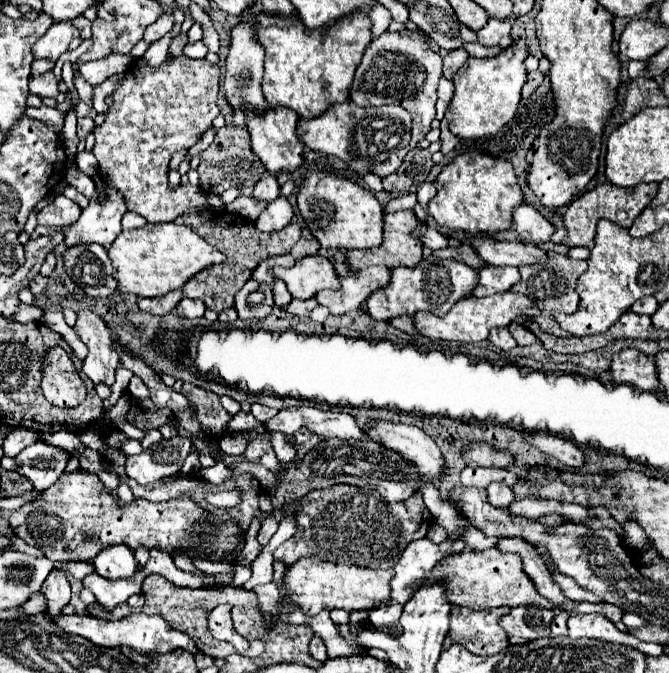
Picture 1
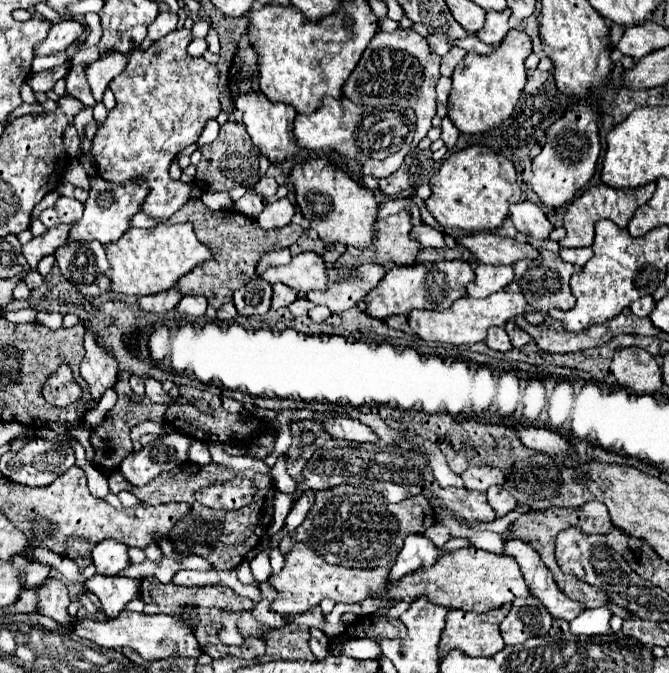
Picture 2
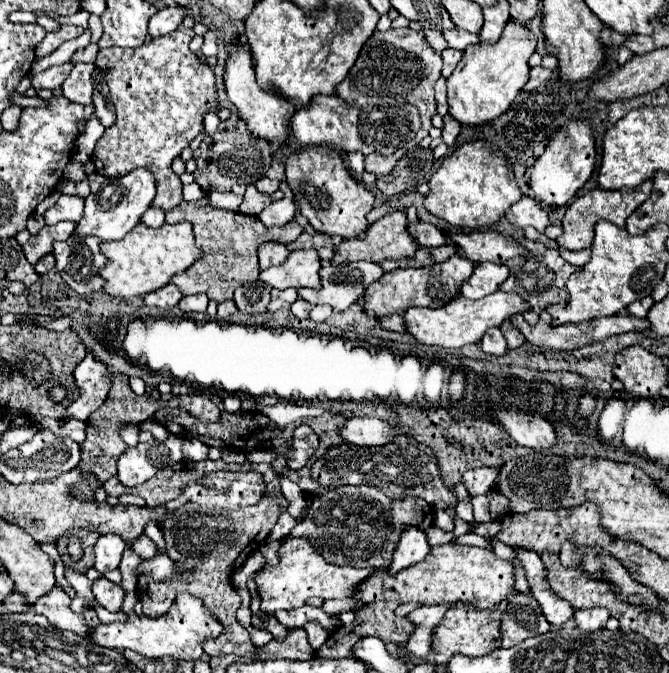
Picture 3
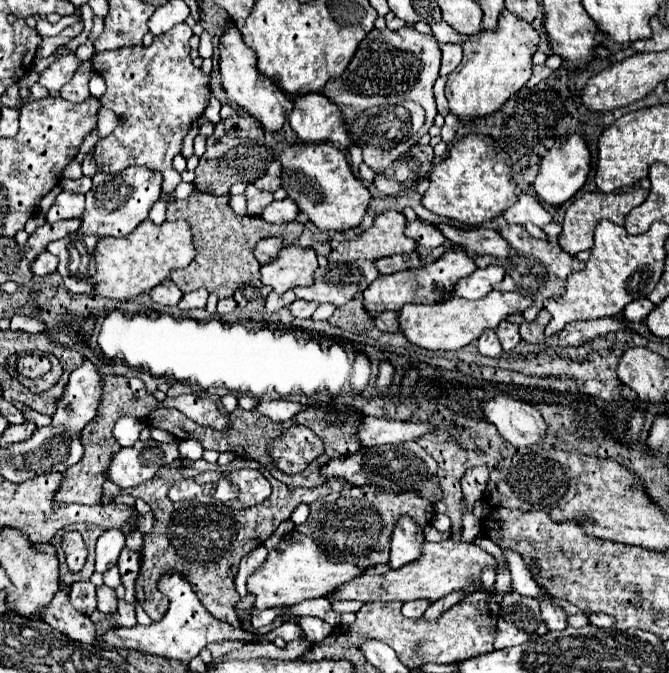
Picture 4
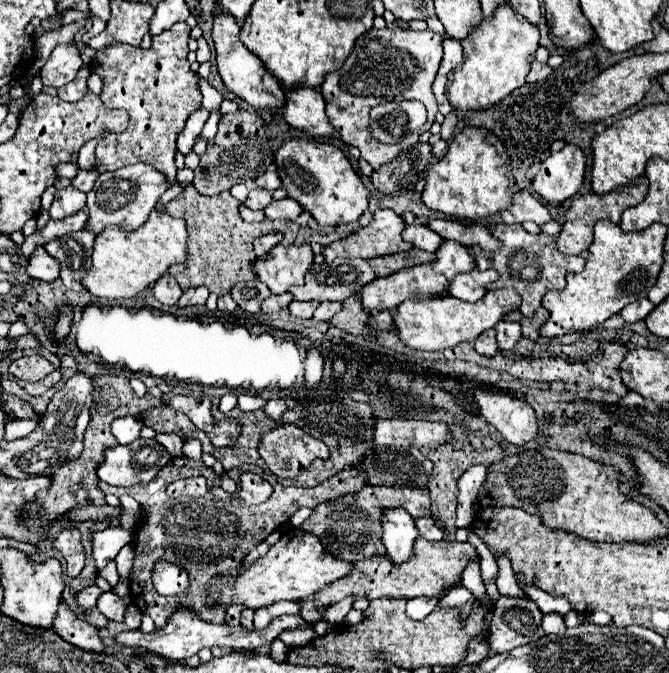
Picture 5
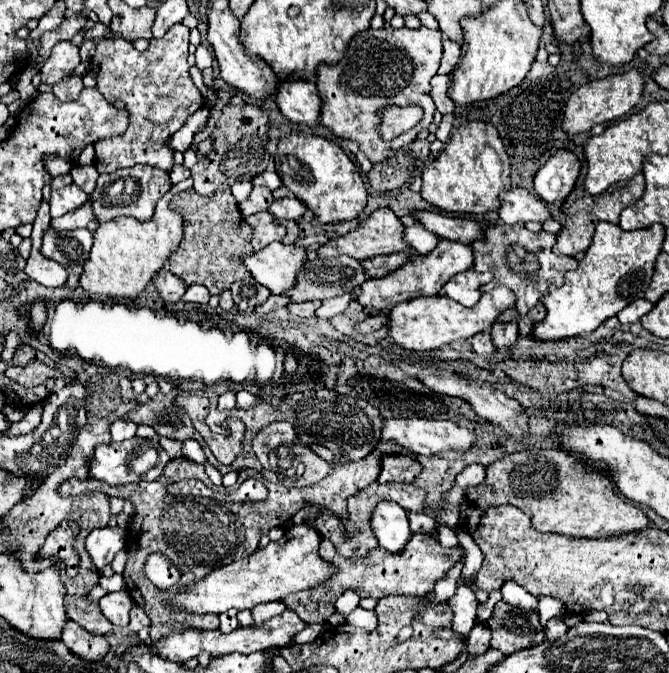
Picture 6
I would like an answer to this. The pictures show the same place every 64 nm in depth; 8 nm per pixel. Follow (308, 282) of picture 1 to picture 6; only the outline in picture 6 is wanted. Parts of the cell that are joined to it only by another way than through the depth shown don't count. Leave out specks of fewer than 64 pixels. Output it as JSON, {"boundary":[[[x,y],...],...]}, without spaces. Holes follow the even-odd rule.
{"boundary":[[[272,242],[260,252],[242,258],[246,270],[272,294],[282,294],[296,284],[296,272],[302,268],[304,260],[304,248],[286,246],[282,242]]]}

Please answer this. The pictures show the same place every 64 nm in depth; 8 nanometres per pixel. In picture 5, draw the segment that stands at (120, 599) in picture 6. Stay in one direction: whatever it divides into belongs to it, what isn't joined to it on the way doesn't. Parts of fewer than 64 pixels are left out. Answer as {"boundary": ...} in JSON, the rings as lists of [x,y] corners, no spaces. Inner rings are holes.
{"boundary":[[[104,592],[100,598],[98,598],[98,610],[108,618],[108,620],[114,620],[114,622],[124,622],[124,612],[126,608],[130,606],[132,598],[130,596],[118,596],[114,592]]]}

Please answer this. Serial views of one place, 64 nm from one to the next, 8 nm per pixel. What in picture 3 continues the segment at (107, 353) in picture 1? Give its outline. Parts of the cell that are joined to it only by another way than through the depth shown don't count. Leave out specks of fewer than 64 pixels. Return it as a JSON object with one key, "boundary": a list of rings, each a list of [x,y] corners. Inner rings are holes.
{"boundary":[[[88,352],[86,358],[74,370],[74,382],[80,390],[80,396],[66,406],[66,416],[62,420],[68,422],[76,418],[86,422],[90,414],[98,410],[108,396],[108,390],[110,390],[108,370],[102,362],[94,360],[94,356]]]}

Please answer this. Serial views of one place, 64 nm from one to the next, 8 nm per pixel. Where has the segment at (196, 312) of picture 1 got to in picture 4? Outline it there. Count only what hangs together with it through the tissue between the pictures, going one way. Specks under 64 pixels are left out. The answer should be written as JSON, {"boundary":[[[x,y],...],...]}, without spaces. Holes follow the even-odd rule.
{"boundary":[[[200,288],[200,290],[192,290],[188,294],[184,294],[178,302],[180,310],[190,310],[190,308],[204,308],[208,300],[208,290]]]}

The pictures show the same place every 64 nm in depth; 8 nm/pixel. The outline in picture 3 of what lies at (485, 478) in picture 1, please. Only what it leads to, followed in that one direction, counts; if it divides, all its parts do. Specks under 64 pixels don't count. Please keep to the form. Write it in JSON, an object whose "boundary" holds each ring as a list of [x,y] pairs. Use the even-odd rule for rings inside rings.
{"boundary":[[[482,466],[482,468],[472,468],[472,470],[464,472],[462,482],[464,482],[470,496],[480,496],[480,494],[486,494],[492,488],[496,476],[498,476],[496,468]]]}

